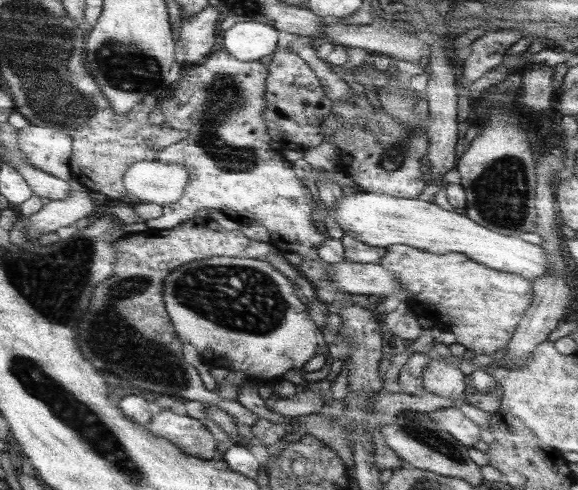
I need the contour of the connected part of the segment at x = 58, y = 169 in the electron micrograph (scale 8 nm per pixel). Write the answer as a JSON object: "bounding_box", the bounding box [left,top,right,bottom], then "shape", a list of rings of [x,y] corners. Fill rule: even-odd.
{"bounding_box":[16,124,73,182],"shape":[[[29,124],[16,131],[19,149],[33,167],[68,182],[73,177],[69,169],[72,139],[60,128]]]}

